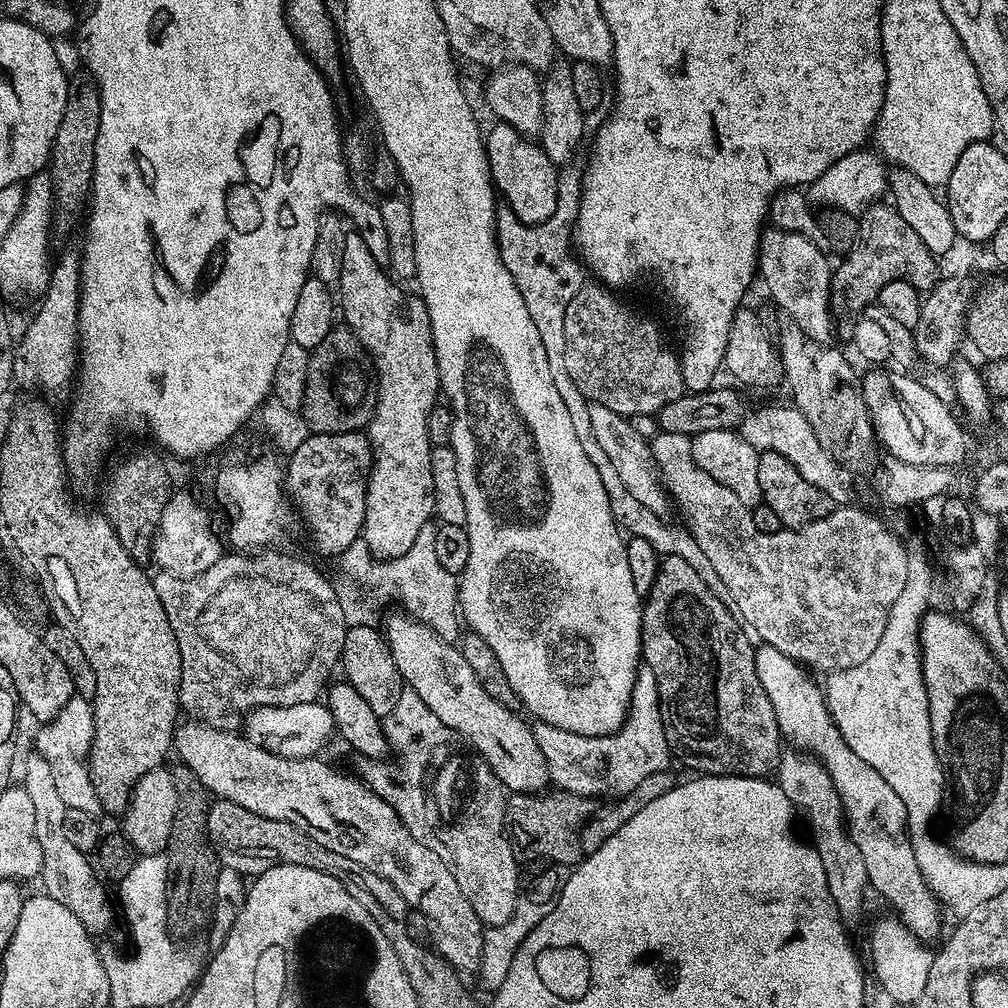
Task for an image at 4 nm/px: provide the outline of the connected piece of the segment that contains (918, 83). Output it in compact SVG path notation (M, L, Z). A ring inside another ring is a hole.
M954 26L948 28L948 48L928 48L928 36L924 36L924 40L920 40L920 44L912 44L912 48L880 45L880 49L886 70L886 86L874 129L874 144L876 140L879 155L885 157L887 152L900 152L899 167L903 171L912 172L922 178L922 182L933 186L947 185L958 158L962 158L962 150L980 140L988 140L994 132L992 107L982 90L978 70L966 54Z

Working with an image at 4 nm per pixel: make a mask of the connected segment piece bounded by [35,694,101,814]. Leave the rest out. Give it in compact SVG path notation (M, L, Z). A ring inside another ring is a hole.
M73 694L70 702L60 713L54 717L48 724L40 724L38 730L40 733L36 736L35 751L50 765L50 771L54 774L54 783L58 794L62 797L62 802L67 808L74 810L86 810L93 814L101 811L100 799L94 790L92 775L88 769L88 756L92 753L92 743L94 742L94 714L92 713L92 701Z

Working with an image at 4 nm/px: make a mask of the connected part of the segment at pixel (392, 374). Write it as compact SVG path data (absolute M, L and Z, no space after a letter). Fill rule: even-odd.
M349 230L346 234L346 250L342 254L342 274L338 285L338 304L344 311L343 323L351 328L352 333L360 339L362 346L368 351L368 356L372 359L372 367L376 370L376 391L374 393L376 408L374 404L366 429L368 441L372 443L372 470L366 477L368 489L366 490L366 518L364 519L362 537L366 542L366 546L369 547L371 555L377 561L392 560L402 554L406 554L410 550L410 546L414 545L422 526L429 524L430 517L433 515L436 503L434 502L434 474L430 470L430 458L432 457L434 441L428 437L428 419L432 416L432 407L436 404L436 395L439 394L440 384L442 384L442 377L438 374L438 362L434 354L434 342L432 341L432 331L430 330L430 314L426 314L426 306L423 300L420 299L419 295L412 293L411 296L410 293L403 292L384 272L387 271L376 261L374 254L370 254L366 242L360 237L360 233L355 230Z

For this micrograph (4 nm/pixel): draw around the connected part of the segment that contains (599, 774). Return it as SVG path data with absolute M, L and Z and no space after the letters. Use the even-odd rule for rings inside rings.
M641 663L636 669L634 690L628 703L628 717L624 719L624 725L617 732L611 732L609 736L579 736L573 732L558 730L558 726L536 722L532 724L532 733L538 742L538 750L542 750L542 758L546 758L548 777L561 792L573 792L589 798L624 798L639 784L646 782L646 778L669 767L670 745L662 722L658 678L654 678L654 670L650 670L650 666L645 663Z

